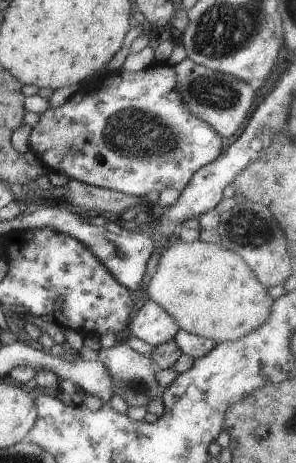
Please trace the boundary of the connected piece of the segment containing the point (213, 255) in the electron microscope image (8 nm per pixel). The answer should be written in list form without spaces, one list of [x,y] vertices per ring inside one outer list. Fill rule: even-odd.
[[[176,238],[162,252],[157,271],[145,292],[150,300],[158,303],[174,318],[180,329],[215,342],[234,341],[248,335],[268,319],[274,300],[268,294],[268,288],[259,282],[244,258],[234,250],[201,240],[186,244]]]

